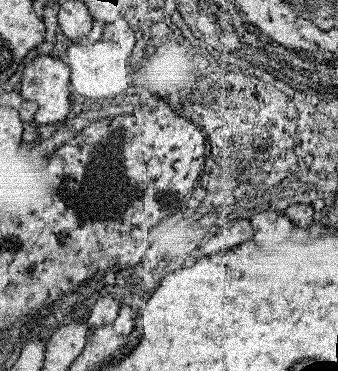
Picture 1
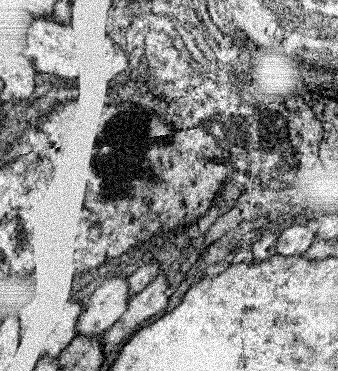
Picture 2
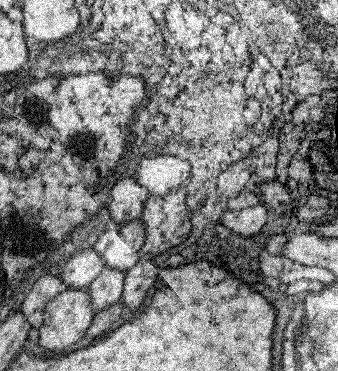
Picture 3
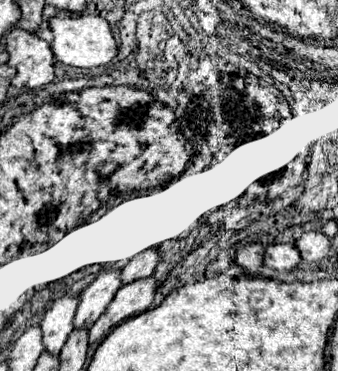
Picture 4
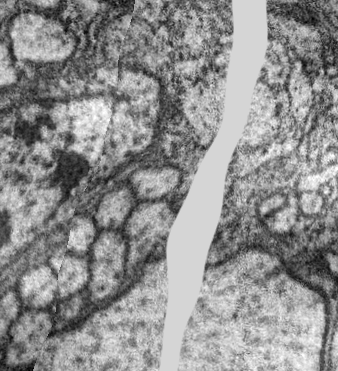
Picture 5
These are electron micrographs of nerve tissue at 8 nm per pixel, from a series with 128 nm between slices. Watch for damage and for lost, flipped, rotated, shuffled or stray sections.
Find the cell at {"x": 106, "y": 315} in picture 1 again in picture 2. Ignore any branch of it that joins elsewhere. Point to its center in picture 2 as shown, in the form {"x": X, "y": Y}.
{"x": 142, "y": 277}

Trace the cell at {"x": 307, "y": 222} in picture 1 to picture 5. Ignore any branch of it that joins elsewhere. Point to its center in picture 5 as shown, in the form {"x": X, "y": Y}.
{"x": 311, "y": 204}

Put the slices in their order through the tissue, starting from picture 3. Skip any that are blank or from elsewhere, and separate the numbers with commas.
3, 5, 4, 2, 1

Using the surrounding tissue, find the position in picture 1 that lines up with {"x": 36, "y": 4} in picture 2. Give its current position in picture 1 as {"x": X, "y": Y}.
{"x": 69, "y": 22}

